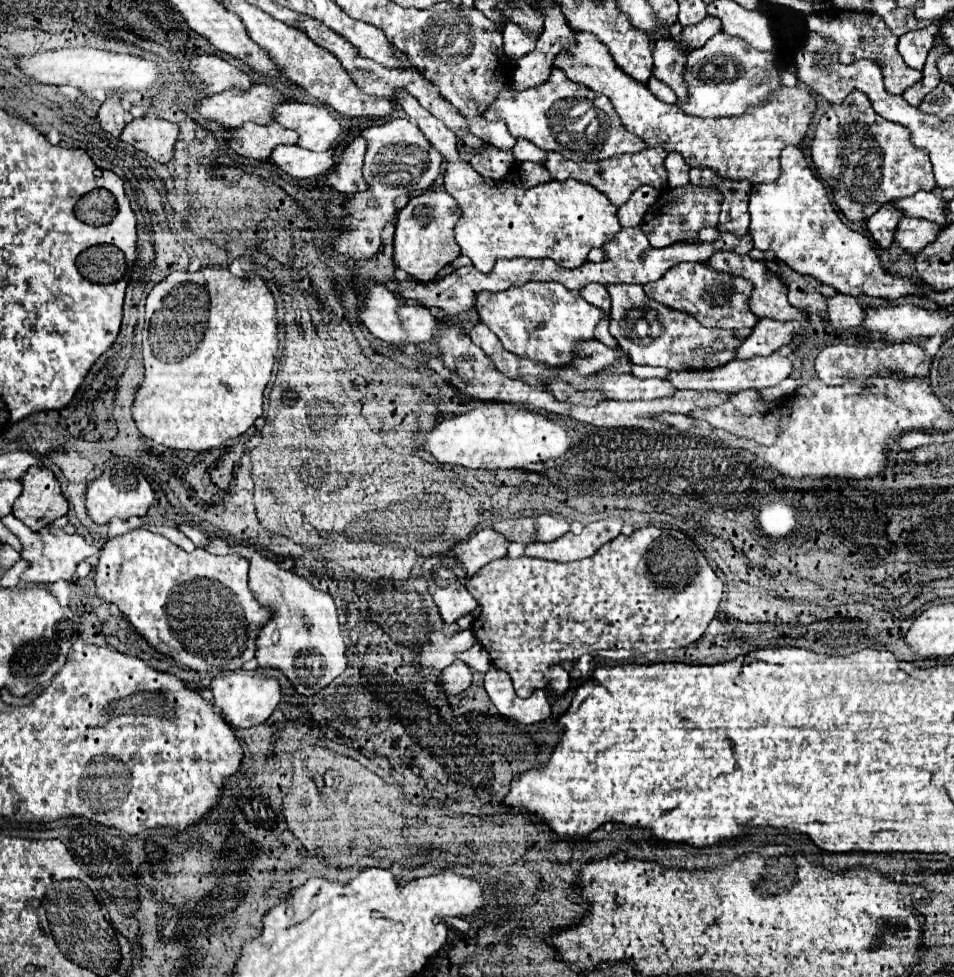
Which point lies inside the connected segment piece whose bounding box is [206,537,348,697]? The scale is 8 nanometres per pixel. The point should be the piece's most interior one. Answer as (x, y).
(311, 660)

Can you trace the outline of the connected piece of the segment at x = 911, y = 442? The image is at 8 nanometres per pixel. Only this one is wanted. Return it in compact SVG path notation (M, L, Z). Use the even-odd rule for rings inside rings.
M910 431L910 433L904 433L896 443L898 443L902 449L910 451L910 449L916 449L916 447L920 447L920 445L926 445L926 433Z

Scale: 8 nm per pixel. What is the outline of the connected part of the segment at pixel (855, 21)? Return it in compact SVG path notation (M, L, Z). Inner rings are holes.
M828 9L828 11L822 11L822 13L812 13L806 19L806 25L808 25L810 31L816 31L816 33L822 33L822 35L830 37L840 47L842 63L852 63L852 61L858 61L858 59L874 61L882 69L888 93L892 93L892 95L902 95L908 87L912 87L914 83L918 83L922 79L922 71L912 71L904 63L904 59L896 51L898 37L886 27L884 19L880 19L880 15L876 15L876 13Z

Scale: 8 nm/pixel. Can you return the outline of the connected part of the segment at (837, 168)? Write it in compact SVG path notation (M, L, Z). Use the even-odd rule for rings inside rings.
M852 91L842 105L830 105L822 115L812 141L812 161L818 175L832 187L836 205L852 223L866 221L884 203L936 187L928 153L912 145L906 127L882 119L860 91Z

